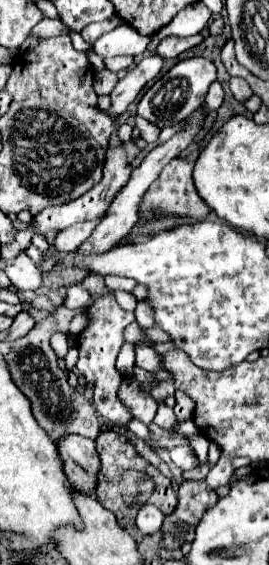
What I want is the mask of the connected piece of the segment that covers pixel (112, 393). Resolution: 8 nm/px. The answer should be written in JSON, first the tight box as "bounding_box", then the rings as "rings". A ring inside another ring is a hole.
{"bounding_box":[77,294,135,426],"rings":[[[111,294],[101,296],[99,300],[95,300],[95,304],[89,308],[89,316],[91,316],[91,324],[79,336],[79,362],[77,362],[77,368],[85,376],[85,380],[95,384],[95,408],[97,408],[97,412],[107,422],[115,422],[119,426],[127,426],[131,414],[119,402],[119,396],[117,396],[121,374],[115,370],[115,360],[117,360],[119,350],[121,350],[123,328],[129,322],[133,322],[135,316],[133,316],[133,312],[121,310],[121,306],[115,302],[115,298]]]}

